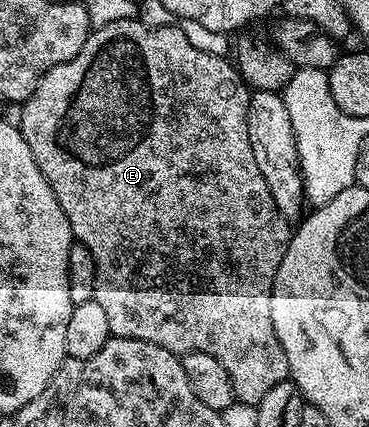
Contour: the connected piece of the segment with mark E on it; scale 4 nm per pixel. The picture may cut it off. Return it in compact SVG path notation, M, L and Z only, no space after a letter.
M133 19L92 29L86 43L82 43L82 51L78 51L74 59L58 63L58 67L50 67L28 100L23 102L18 128L26 139L26 147L30 147L30 155L34 155L34 163L38 163L38 171L42 171L46 183L50 183L50 191L54 191L54 199L58 199L70 223L73 238L84 245L90 255L94 255L94 300L105 309L112 336L154 343L177 355L214 355L214 359L226 367L226 375L230 375L236 401L257 406L273 387L289 380L286 351L282 351L282 343L274 333L274 319L270 319L270 299L282 255L286 255L290 221L278 211L274 195L270 195L270 187L266 187L266 179L262 179L262 171L258 171L258 163L250 147L249 96L248 85L241 79L235 64L227 56L198 51L198 47L182 35L179 24L154 27Z

